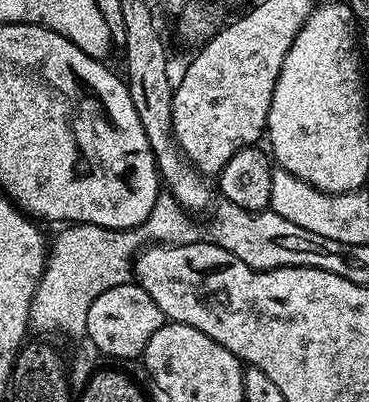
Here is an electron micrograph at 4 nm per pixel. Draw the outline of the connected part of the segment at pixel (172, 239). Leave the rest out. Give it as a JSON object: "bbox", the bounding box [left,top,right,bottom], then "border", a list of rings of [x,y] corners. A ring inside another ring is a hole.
{"bbox":[28,190,201,336],"border":[[[167,190],[161,191],[154,202],[154,210],[150,210],[150,218],[139,224],[137,228],[103,228],[93,224],[72,224],[64,226],[56,237],[51,237],[48,249],[48,261],[44,263],[44,273],[36,287],[36,293],[28,315],[31,327],[40,332],[61,332],[64,336],[81,336],[87,333],[86,314],[90,314],[90,306],[98,294],[106,294],[114,286],[129,283],[134,276],[134,261],[145,246],[153,244],[195,244],[201,239],[200,228],[196,225],[197,217],[190,214],[176,201]]]}

